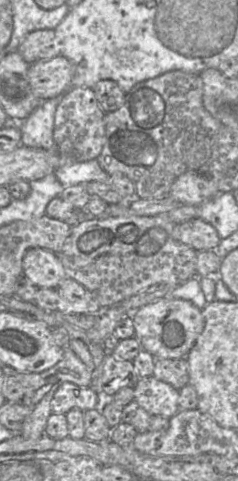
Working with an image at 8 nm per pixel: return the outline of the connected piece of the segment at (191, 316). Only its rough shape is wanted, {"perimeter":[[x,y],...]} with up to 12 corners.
{"perimeter":[[160,298],[132,314],[134,337],[156,358],[185,358],[202,309]]}

